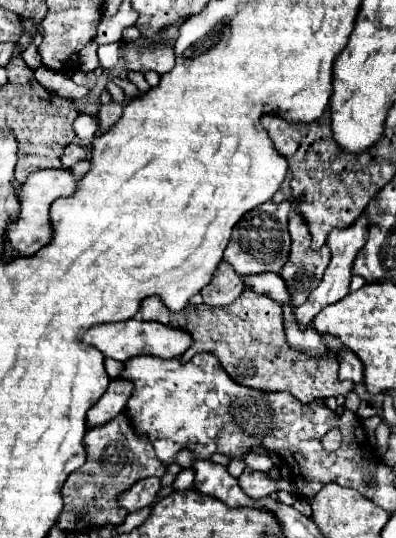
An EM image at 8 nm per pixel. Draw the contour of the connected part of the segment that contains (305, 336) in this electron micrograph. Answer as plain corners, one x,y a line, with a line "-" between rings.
290,304
282,306
284,308
284,326
286,326
286,338
288,338
288,344
292,348
298,348
300,352
304,354
310,354
310,356
320,356
324,352
328,352
328,348
324,346
322,338
318,336
316,330
312,330
310,326
300,330
298,324
294,324
294,314
290,312

